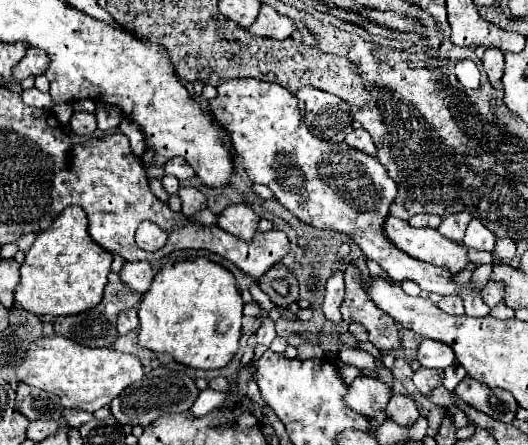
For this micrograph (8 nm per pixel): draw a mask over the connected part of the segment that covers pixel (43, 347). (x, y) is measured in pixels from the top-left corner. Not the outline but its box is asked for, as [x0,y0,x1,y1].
[16,335,144,413]

